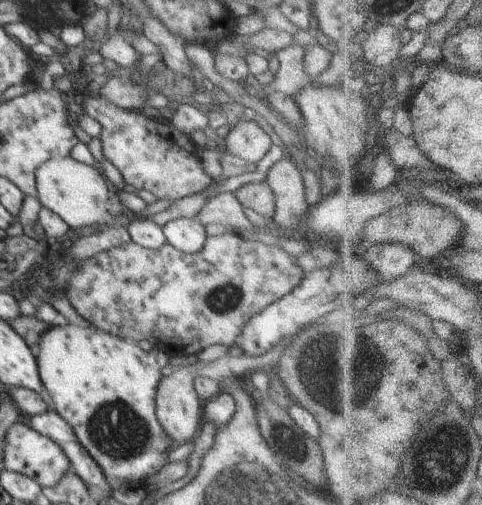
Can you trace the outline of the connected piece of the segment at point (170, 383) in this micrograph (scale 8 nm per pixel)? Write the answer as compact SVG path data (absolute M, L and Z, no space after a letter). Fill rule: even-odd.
M189 365L174 370L170 375L162 376L157 387L156 416L165 433L171 437L174 446L193 441L203 426L199 416L201 413L199 397L193 383L195 375L191 373L193 369L195 367Z

